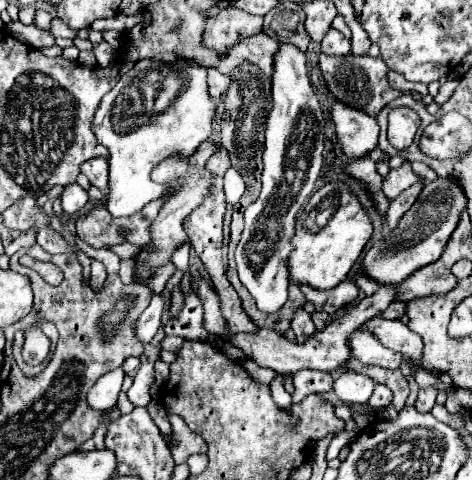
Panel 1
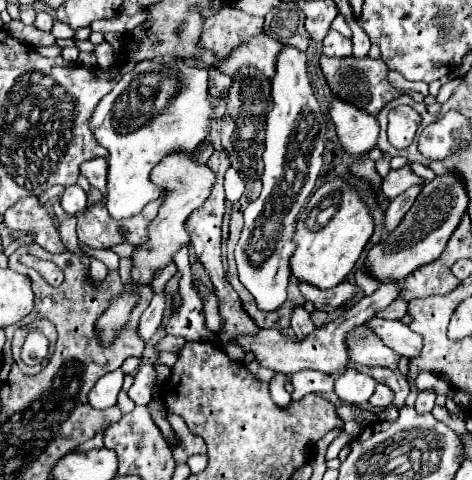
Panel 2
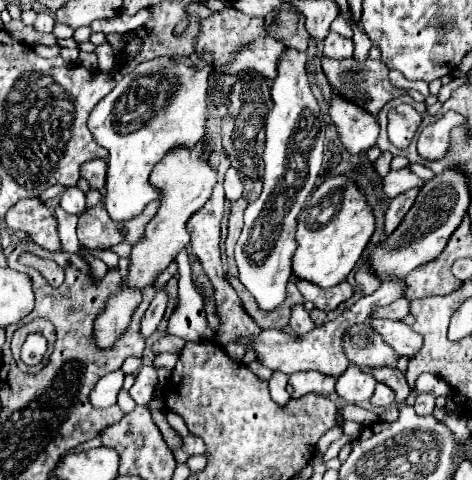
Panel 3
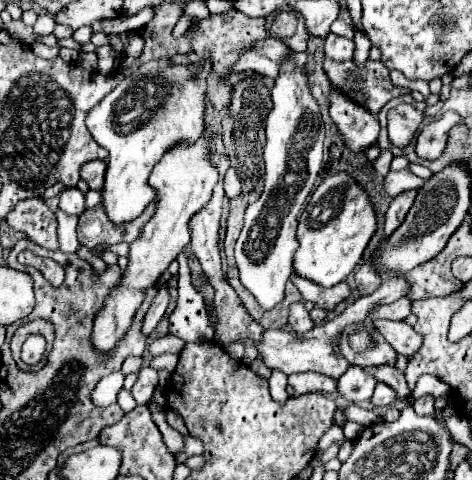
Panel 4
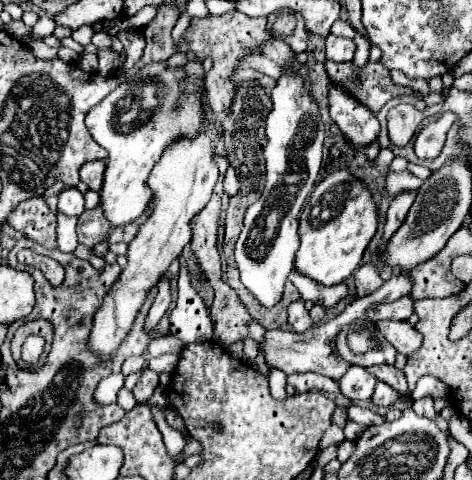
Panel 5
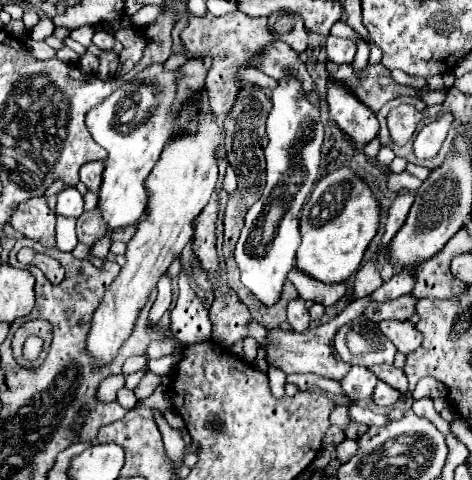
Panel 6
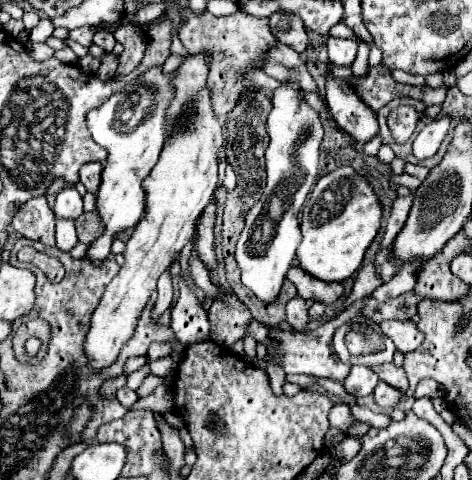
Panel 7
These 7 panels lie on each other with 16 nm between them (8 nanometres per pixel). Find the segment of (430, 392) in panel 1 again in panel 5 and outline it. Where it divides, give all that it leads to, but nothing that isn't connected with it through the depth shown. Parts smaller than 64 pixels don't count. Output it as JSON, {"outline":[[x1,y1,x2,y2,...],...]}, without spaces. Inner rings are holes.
{"outline":[[424,396,424,398,416,400,416,402,412,404,412,408,414,408,414,412,416,412,418,416,432,418,432,420,436,420,436,422,438,422,438,426,440,426,440,428,444,428,444,430,446,430,446,422,444,422,440,416,436,416,436,410,434,410,434,400,432,400,430,396]]}

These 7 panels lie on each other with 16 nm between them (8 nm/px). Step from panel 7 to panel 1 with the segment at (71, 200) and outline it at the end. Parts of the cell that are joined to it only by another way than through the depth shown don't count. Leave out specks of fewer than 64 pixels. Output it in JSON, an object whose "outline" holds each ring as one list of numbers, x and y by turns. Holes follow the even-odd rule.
{"outline":[[74,182,74,184,64,186,64,194,62,194,64,212,76,212,76,210,84,208,86,202,88,202,88,192,80,184]]}

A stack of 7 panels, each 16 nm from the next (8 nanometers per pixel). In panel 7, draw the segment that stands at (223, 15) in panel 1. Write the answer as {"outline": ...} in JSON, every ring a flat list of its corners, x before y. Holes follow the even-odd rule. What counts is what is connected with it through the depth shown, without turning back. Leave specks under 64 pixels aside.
{"outline":[[184,10,184,18,186,24,182,26,180,40,186,52,188,54,210,52,212,56,212,66,208,72,208,88,210,88,212,110,218,112,218,116,222,116,224,112,230,112,230,108,234,108,236,100,240,98,240,92,250,86,242,78,242,72,254,68,254,64,264,58,264,52,268,50,268,46,276,42,276,38,268,26,268,18,256,18,256,16,252,18,240,10,220,18,212,16,210,12,198,16,192,14,190,10]]}

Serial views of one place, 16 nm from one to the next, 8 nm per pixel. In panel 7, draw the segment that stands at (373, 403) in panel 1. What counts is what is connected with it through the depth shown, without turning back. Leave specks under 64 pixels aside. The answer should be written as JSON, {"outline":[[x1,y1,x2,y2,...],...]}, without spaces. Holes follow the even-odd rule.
{"outline":[[378,382,376,390,374,390,374,400,376,400,378,406,390,410,390,408,394,408,398,404,400,398,402,398,402,392,398,392,396,388,388,386,386,382]]}

